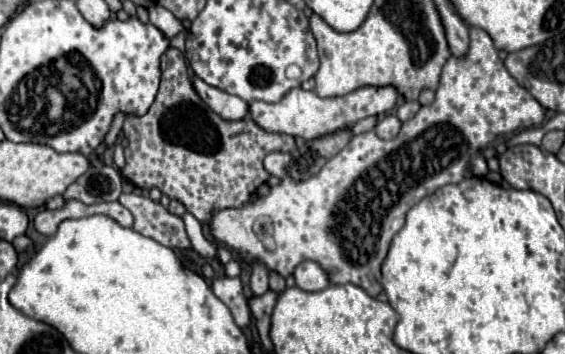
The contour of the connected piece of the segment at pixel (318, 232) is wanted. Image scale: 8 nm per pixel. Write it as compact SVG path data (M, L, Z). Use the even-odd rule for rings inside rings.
M470 27L470 39L470 51L464 59L450 57L446 61L434 103L422 107L416 117L402 123L398 137L384 141L374 131L356 135L320 169L318 175L300 183L294 183L288 175L288 153L268 153L264 157L264 169L270 175L280 177L282 183L272 187L268 195L248 201L242 209L228 207L214 211L210 219L212 237L236 251L240 261L264 263L270 273L278 273L284 279L292 275L294 267L302 261L314 261L326 271L330 283L354 283L366 289L368 295L376 297L382 291L380 267L388 255L390 241L406 221L406 213L422 197L434 193L436 189L448 183L460 183L470 157L490 141L518 129L540 125L544 121L546 113L542 105L508 75L490 35L480 27ZM266 235L270 235L270 243L274 245L272 249L266 247Z

